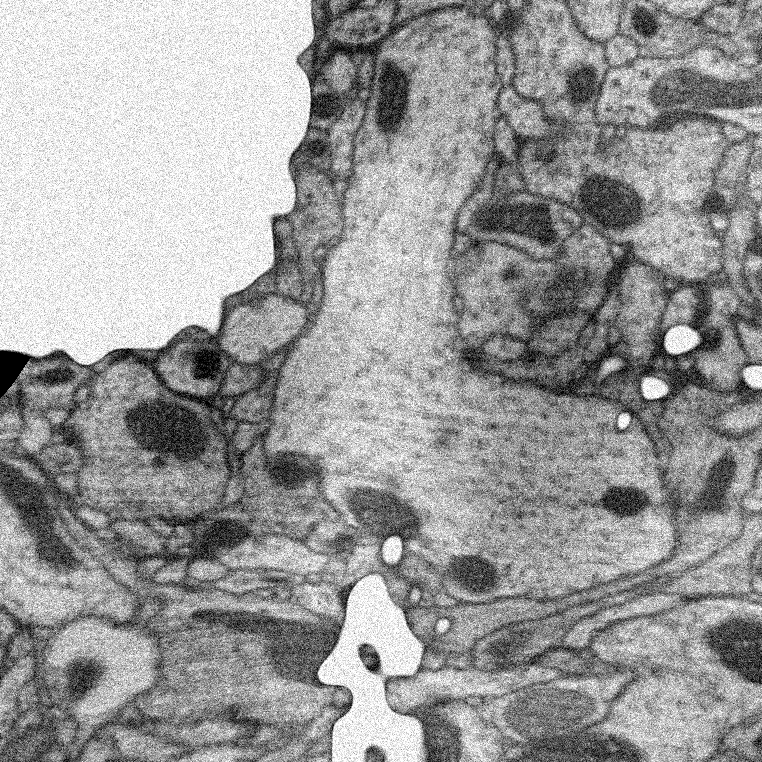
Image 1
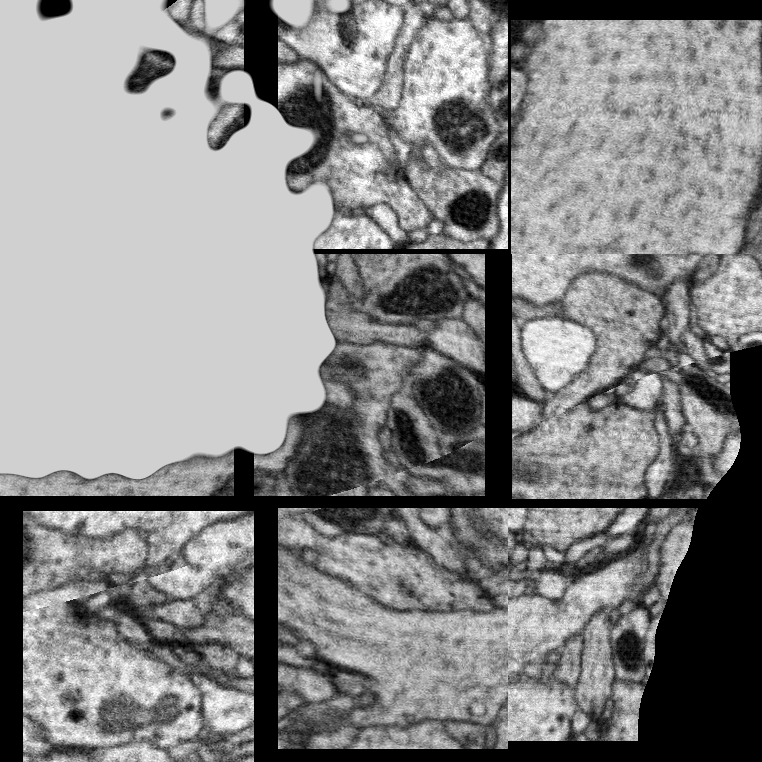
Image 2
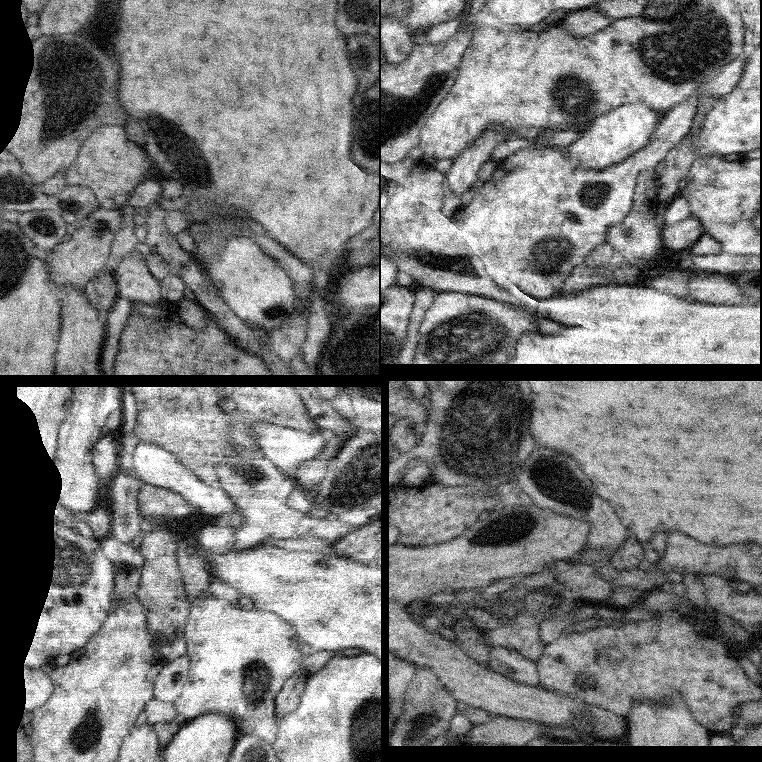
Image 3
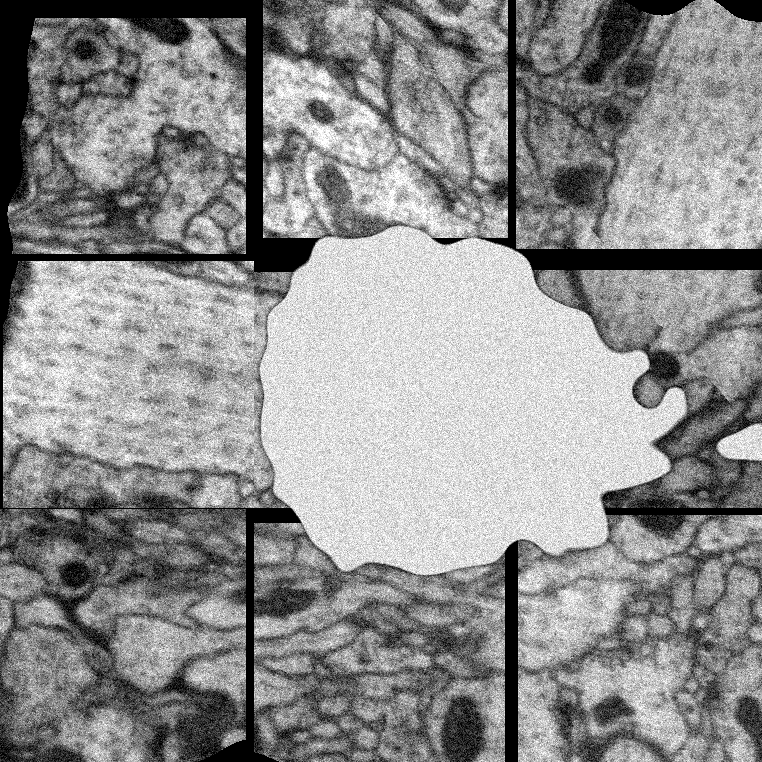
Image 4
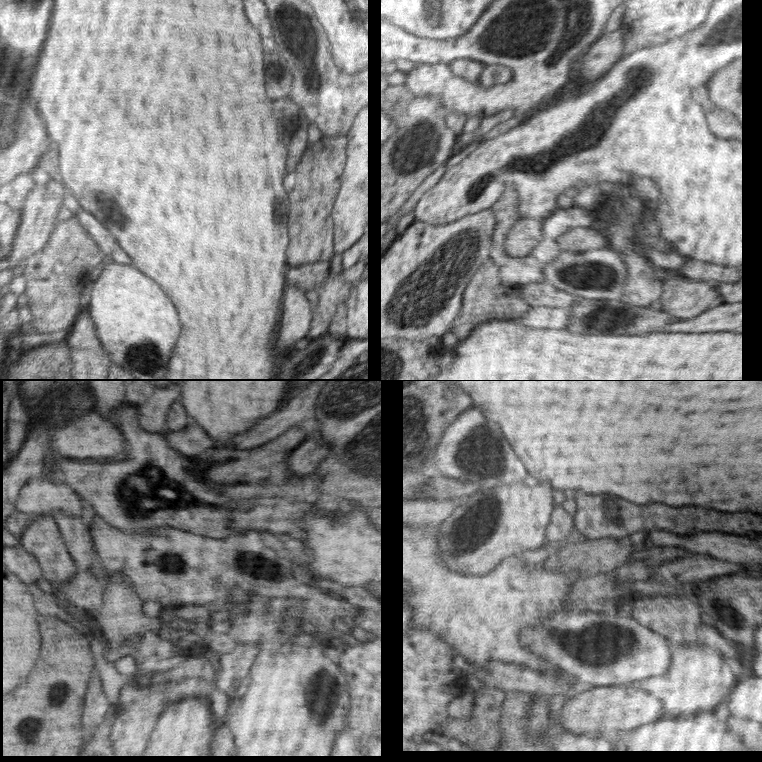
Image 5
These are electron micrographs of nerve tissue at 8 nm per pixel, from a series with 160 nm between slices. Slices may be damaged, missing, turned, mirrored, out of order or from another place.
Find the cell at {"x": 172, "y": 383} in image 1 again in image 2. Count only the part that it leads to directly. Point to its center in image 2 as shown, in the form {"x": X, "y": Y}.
{"x": 454, "y": 338}

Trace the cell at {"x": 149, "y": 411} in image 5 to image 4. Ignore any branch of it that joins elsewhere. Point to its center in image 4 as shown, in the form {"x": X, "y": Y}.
{"x": 651, "y": 396}

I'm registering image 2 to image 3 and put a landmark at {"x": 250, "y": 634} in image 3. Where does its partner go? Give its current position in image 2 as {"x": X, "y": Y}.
{"x": 520, "y": 698}

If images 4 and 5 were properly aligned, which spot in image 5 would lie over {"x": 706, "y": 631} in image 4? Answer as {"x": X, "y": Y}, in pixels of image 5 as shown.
{"x": 96, "y": 615}

